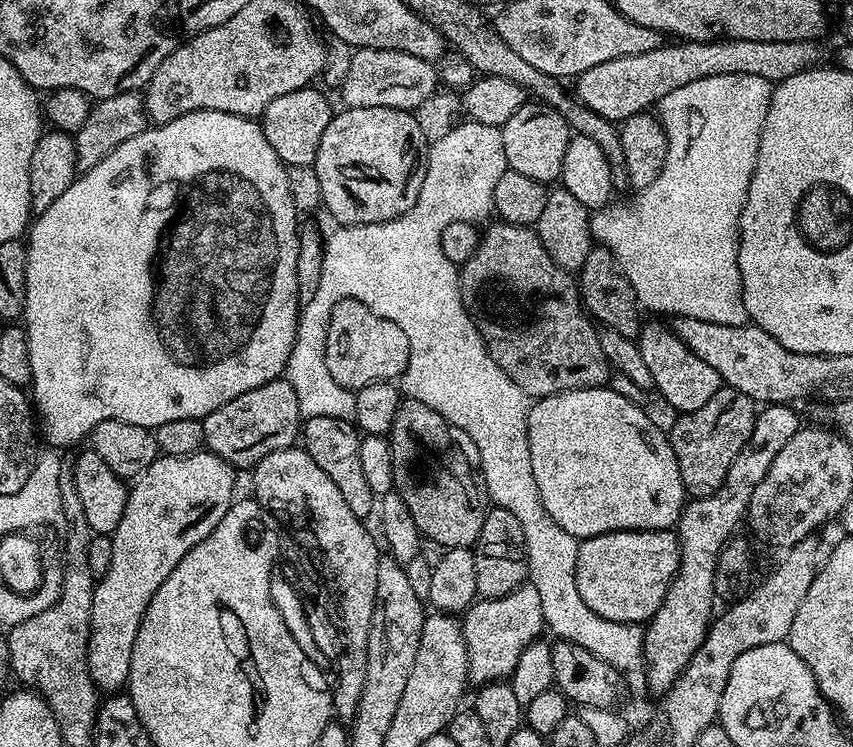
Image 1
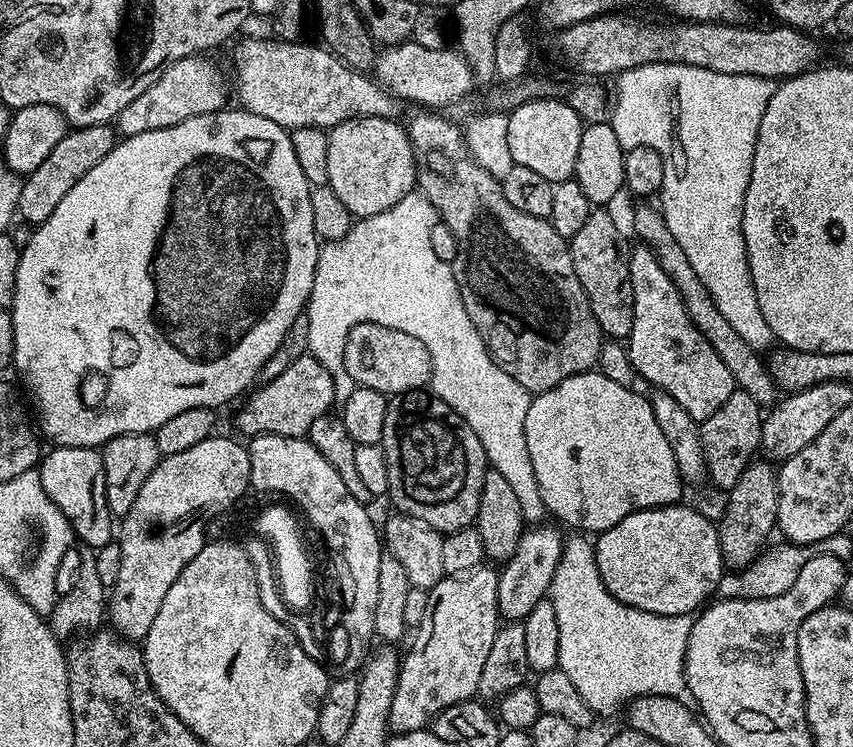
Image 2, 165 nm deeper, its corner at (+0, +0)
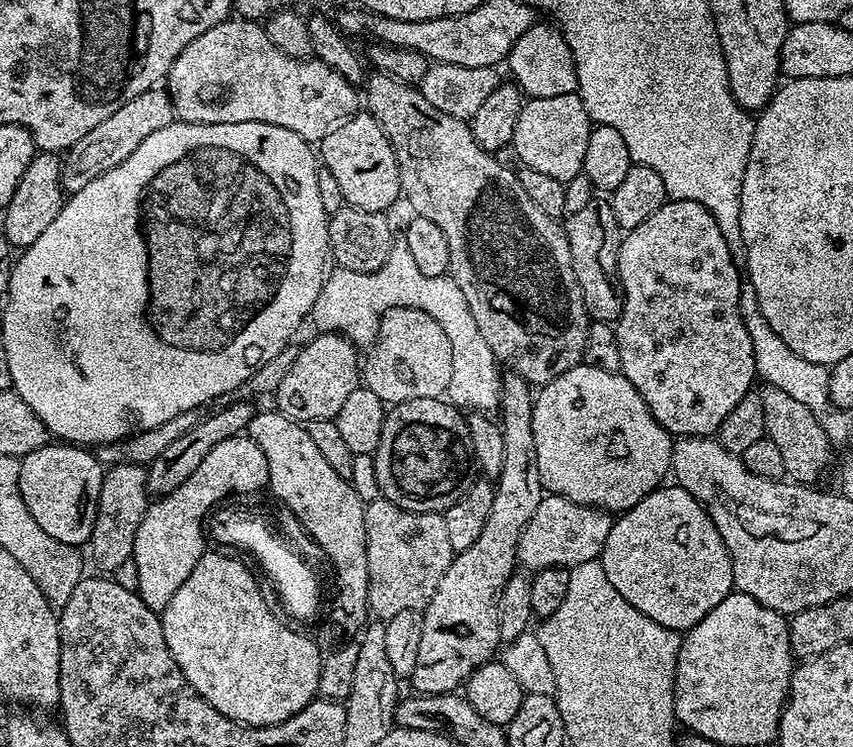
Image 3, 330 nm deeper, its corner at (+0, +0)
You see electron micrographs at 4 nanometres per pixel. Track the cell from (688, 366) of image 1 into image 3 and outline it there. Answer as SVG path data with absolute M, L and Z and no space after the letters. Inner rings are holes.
M668 200L661 208L654 210L646 222L627 229L623 233L620 249L618 250L618 274L620 285L624 291L624 305L619 320L614 327L618 338L618 358L620 359L620 375L625 376L642 394L642 402L654 414L654 418L673 437L681 436L707 436L719 433L722 422L726 422L726 414L746 398L746 394L753 391L752 380L757 379L756 363L754 362L754 348L750 342L750 334L746 330L746 322L740 313L740 285L742 272L736 269L734 249L726 242L722 230L718 230L718 222L714 222L714 214L706 210L698 202L689 200Z

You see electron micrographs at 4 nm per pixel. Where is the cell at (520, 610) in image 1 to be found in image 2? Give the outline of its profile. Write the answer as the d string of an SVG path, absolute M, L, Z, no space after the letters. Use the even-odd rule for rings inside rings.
M532 526L525 531L524 536L520 540L518 550L510 557L503 561L502 567L499 569L500 581L498 582L498 606L500 607L500 615L508 622L523 622L530 614L534 606L538 602L545 599L549 595L552 587L552 579L554 578L554 570L558 570L558 562L560 556L564 552L565 537L560 536L561 529L556 528L540 528L544 526Z

